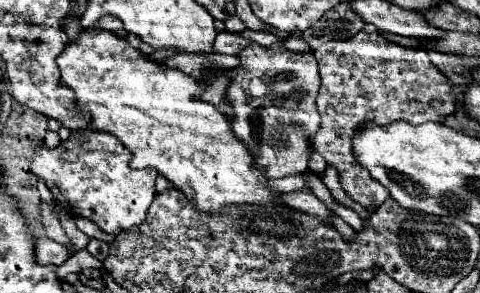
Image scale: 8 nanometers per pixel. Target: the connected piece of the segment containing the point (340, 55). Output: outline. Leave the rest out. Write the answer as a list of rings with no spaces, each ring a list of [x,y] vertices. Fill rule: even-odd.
[[[376,26],[364,28],[350,40],[331,40],[312,50],[318,62],[322,86],[316,98],[322,126],[312,140],[316,152],[324,156],[328,166],[334,166],[344,192],[362,206],[380,206],[390,198],[382,184],[368,176],[366,168],[356,164],[352,156],[352,136],[366,122],[375,120],[386,126],[404,120],[410,124],[444,122],[456,110],[456,96],[446,76],[432,64],[427,51],[400,46],[390,42]],[[392,66],[392,68],[390,68]],[[404,88],[404,90],[388,90]]]

